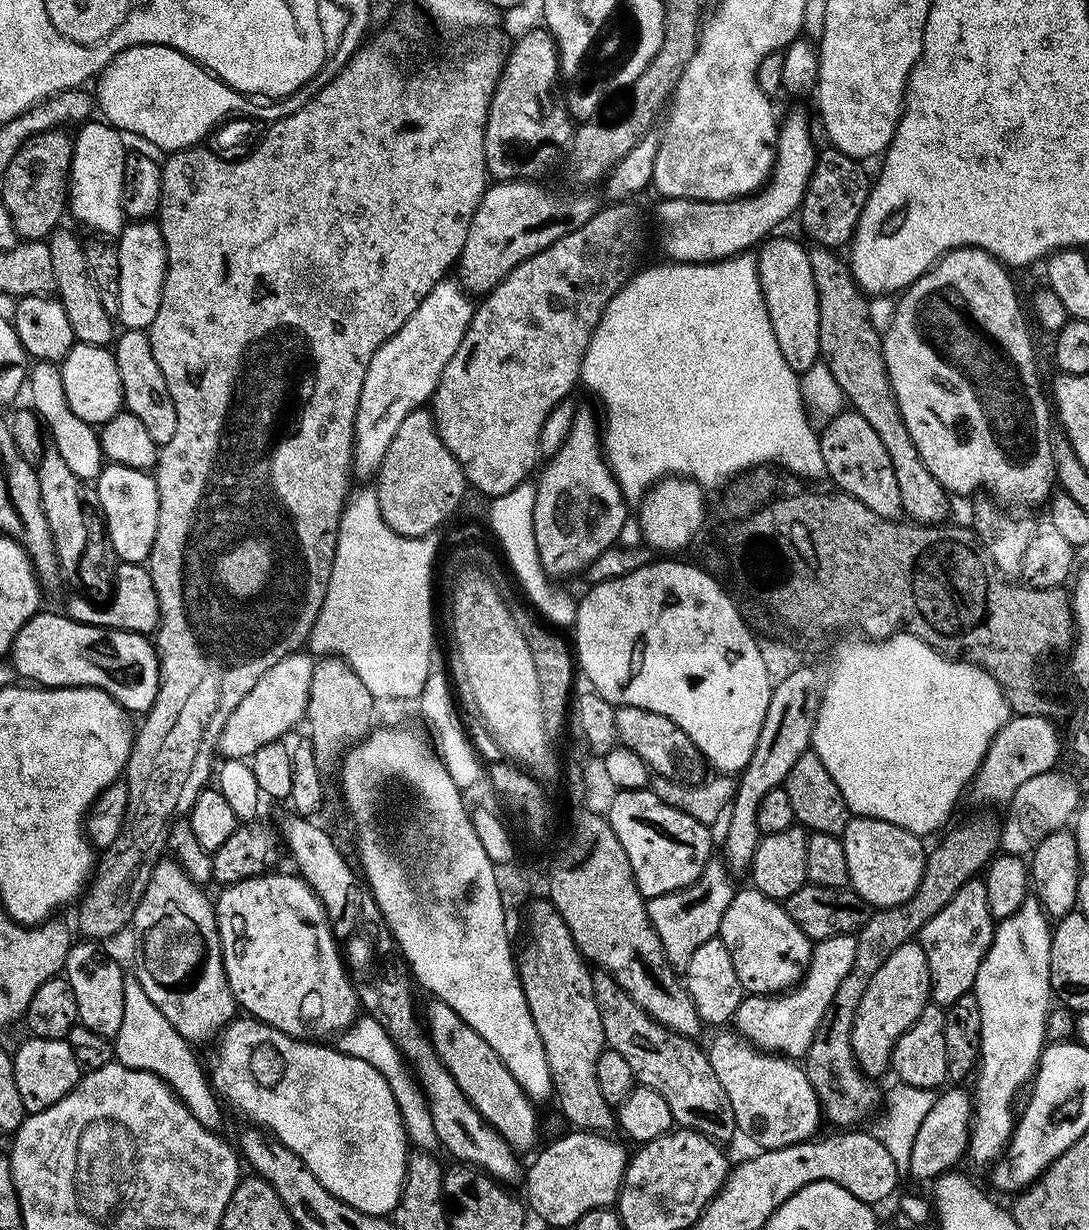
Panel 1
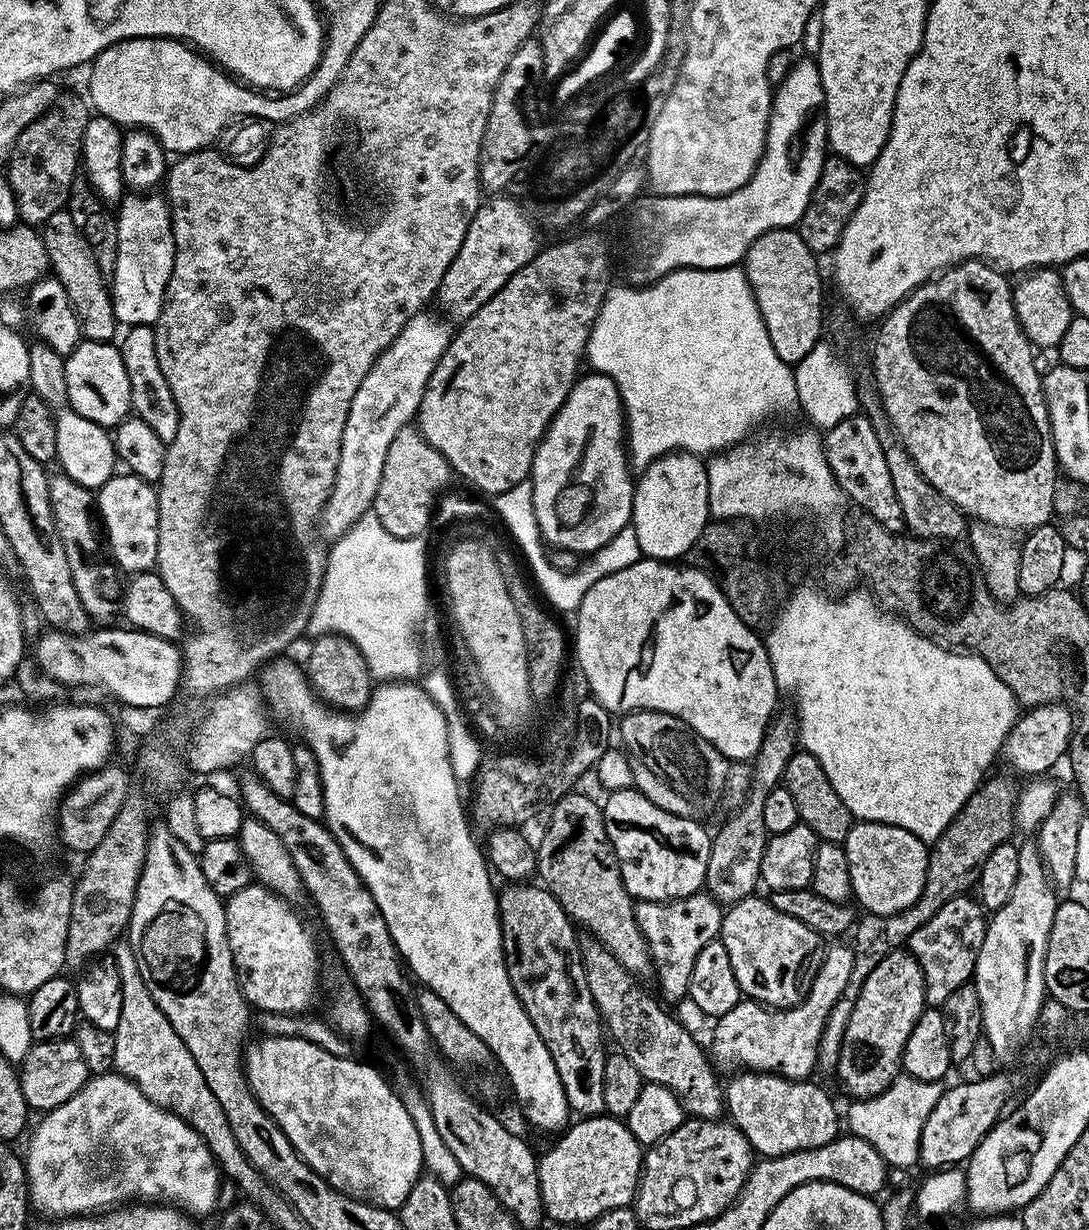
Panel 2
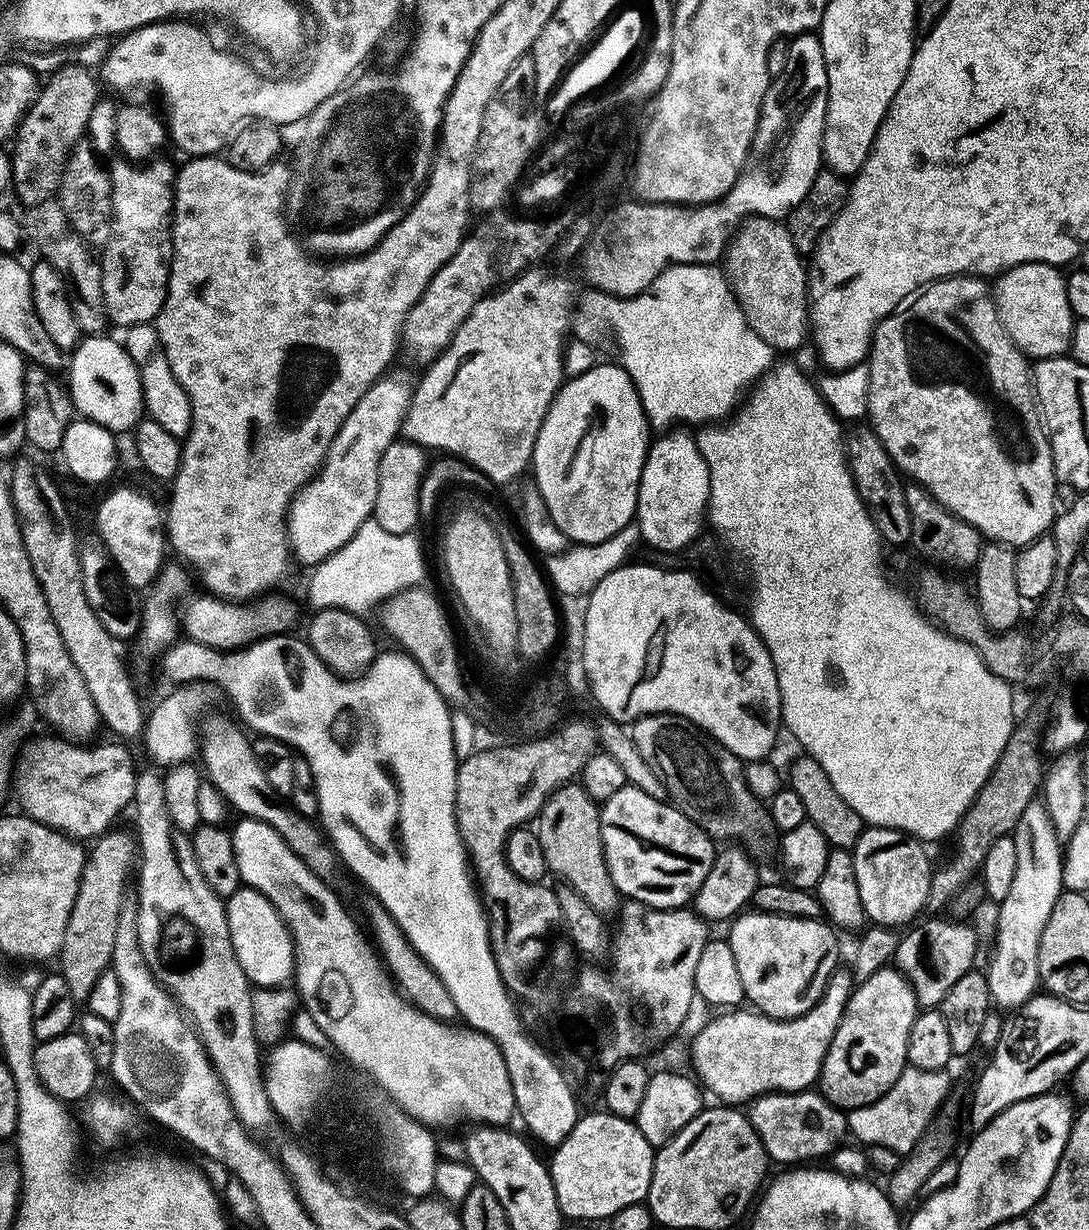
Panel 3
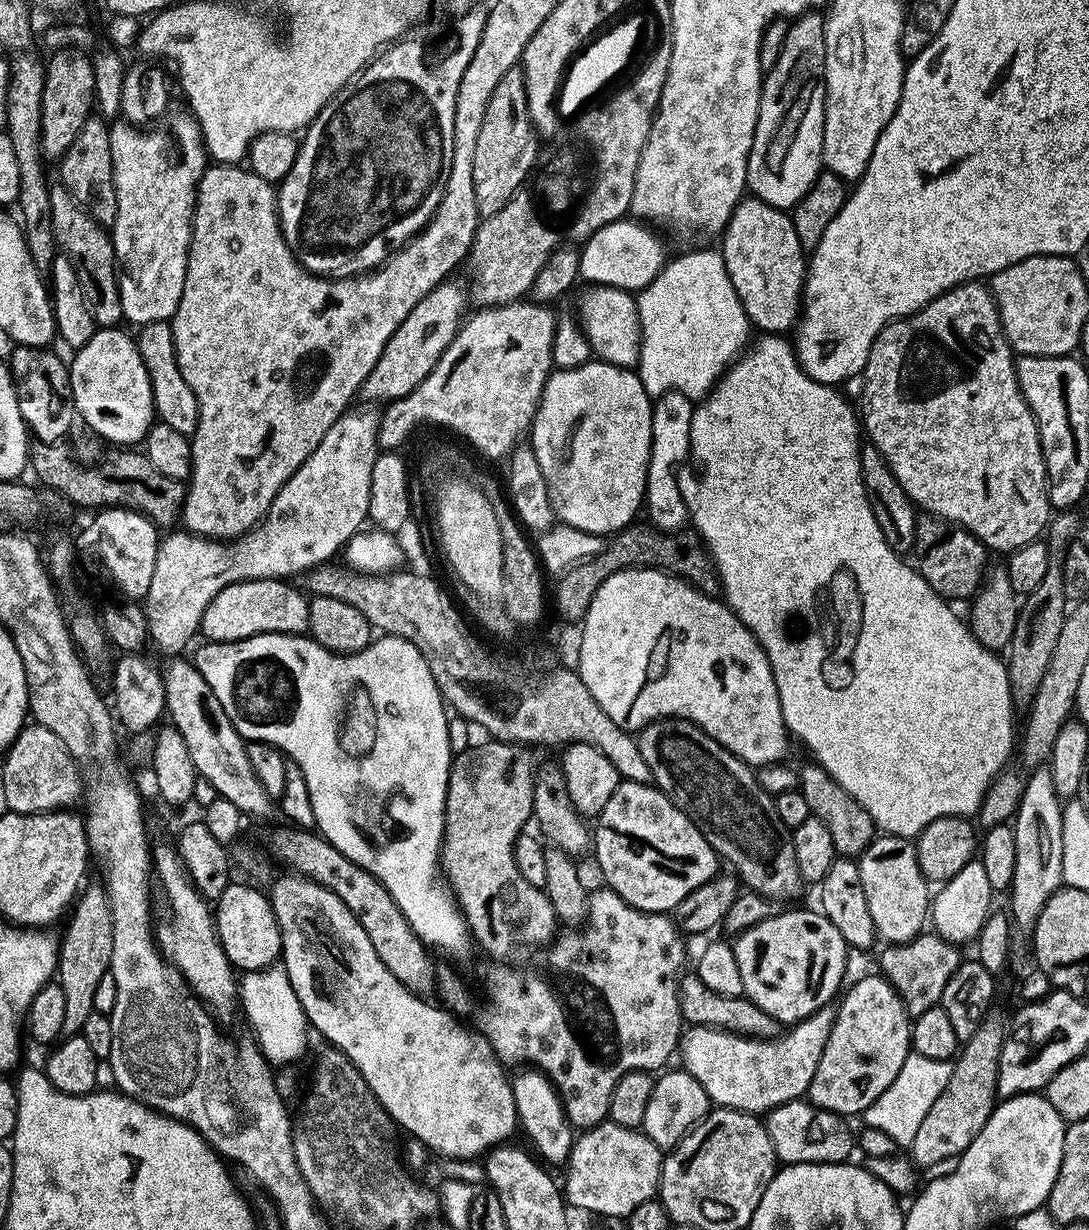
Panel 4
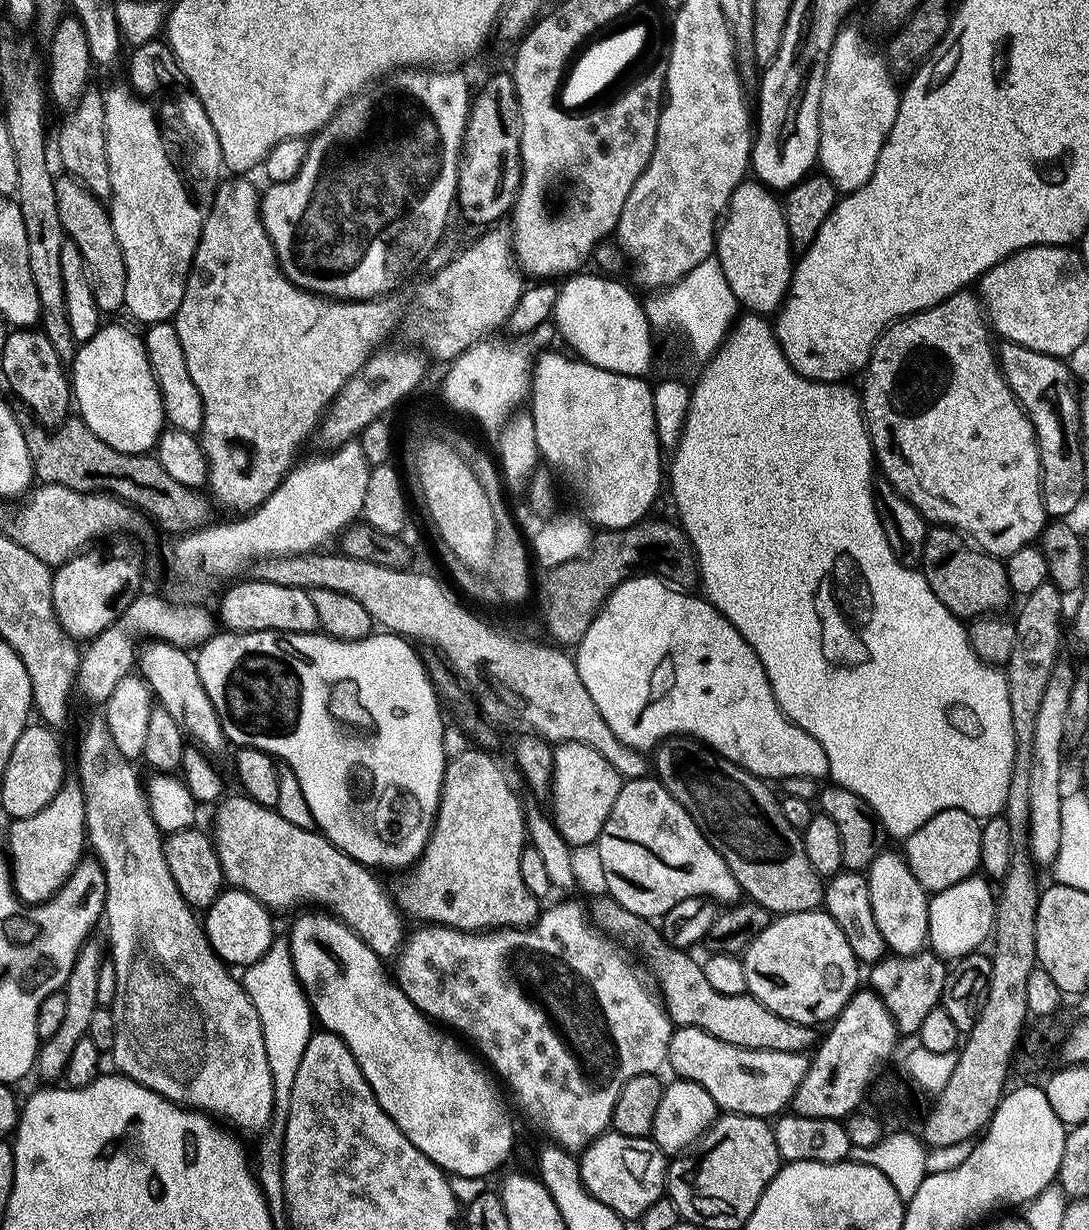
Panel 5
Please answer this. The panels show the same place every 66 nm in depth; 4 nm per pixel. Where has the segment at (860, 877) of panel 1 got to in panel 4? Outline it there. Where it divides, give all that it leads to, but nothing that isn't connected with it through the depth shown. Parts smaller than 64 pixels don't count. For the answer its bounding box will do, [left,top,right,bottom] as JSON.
[858,835,932,944]

